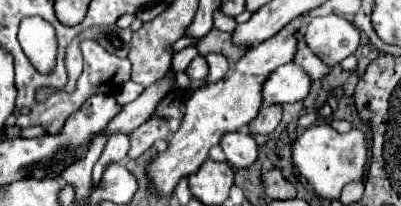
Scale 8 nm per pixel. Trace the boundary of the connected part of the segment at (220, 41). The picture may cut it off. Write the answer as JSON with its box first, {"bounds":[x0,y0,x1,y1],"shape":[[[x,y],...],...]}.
{"bounds":[197,28,249,60],"shape":[[[211,28],[211,32],[207,32],[199,42],[197,42],[197,50],[201,56],[207,56],[211,52],[223,54],[229,60],[239,60],[249,48],[245,46],[237,46],[233,42],[233,34],[229,32],[221,32],[217,28]]]}

